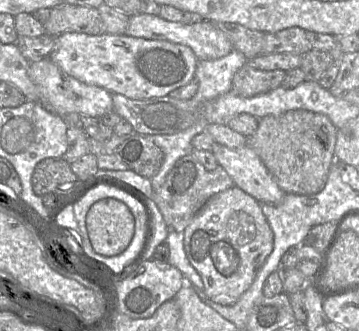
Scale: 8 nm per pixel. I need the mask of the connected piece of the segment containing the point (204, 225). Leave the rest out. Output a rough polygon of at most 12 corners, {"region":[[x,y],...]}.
{"region":[[237,186],[184,230],[204,293],[232,305],[273,249],[261,203]]}

